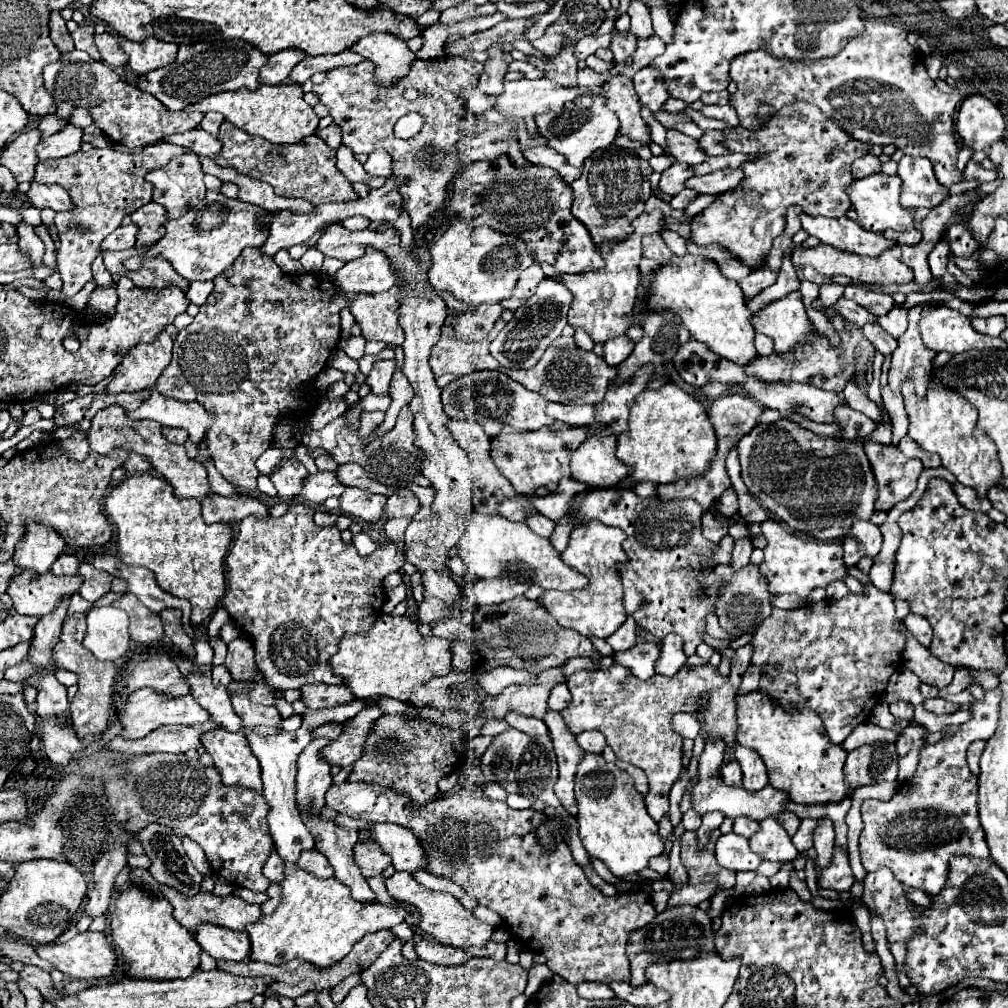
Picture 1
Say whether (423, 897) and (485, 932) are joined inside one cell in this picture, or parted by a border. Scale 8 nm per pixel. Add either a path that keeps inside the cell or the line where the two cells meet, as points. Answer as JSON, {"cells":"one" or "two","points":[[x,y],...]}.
{"cells":"one","points":[[451,921]]}

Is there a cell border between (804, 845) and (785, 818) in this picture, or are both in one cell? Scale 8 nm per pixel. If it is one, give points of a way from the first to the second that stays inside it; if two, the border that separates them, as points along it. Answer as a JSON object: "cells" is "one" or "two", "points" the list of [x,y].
{"cells":"two","points":[[791,838],[797,833],[797,830],[800,828],[801,820]]}

